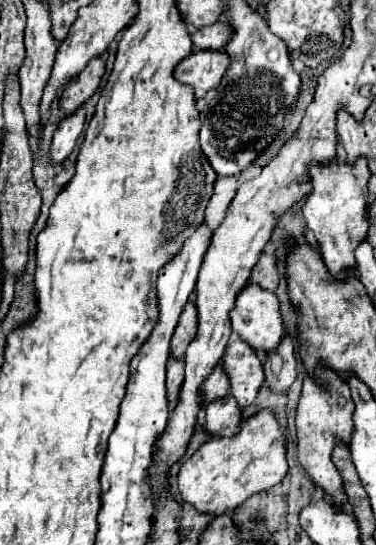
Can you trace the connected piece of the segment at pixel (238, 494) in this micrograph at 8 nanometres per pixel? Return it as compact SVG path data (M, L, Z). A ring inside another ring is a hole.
M262 409L256 415L252 415L250 419L246 419L236 435L214 437L208 443L204 443L194 453L194 457L184 461L184 465L178 473L178 489L180 489L182 499L186 503L192 503L200 513L222 515L222 513L234 511L238 505L242 505L254 493L260 493L260 491L266 491L266 489L278 485L286 477L286 473L288 473L288 459L286 459L284 433L282 433L272 409Z

